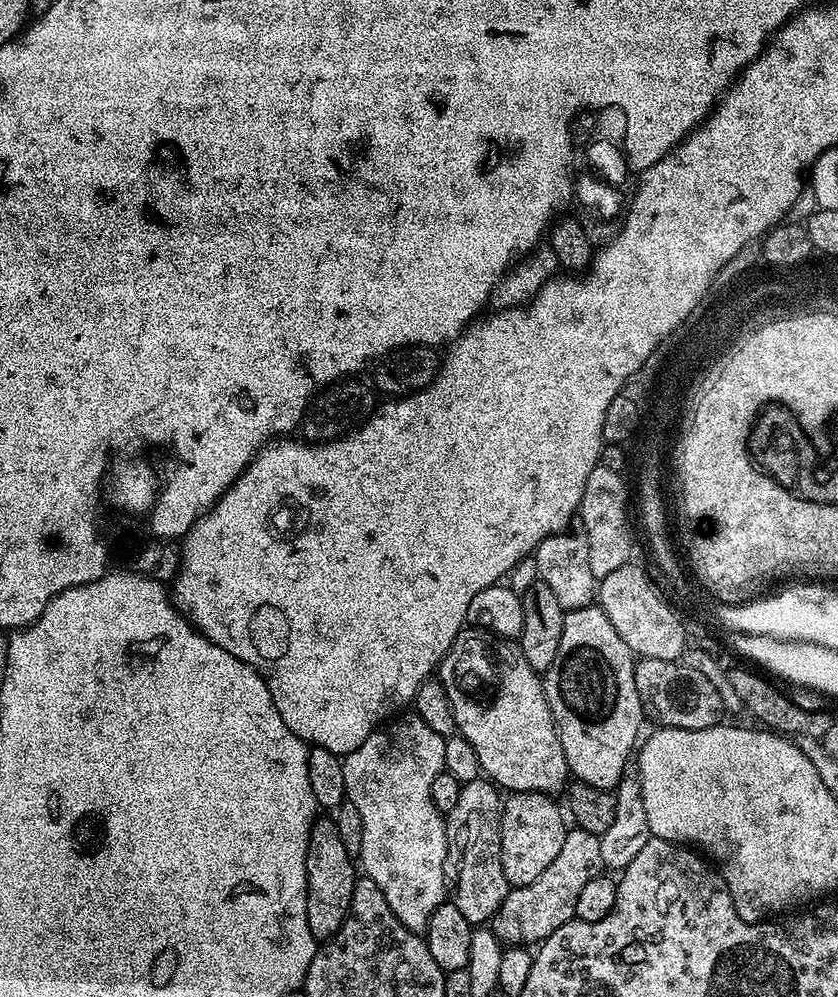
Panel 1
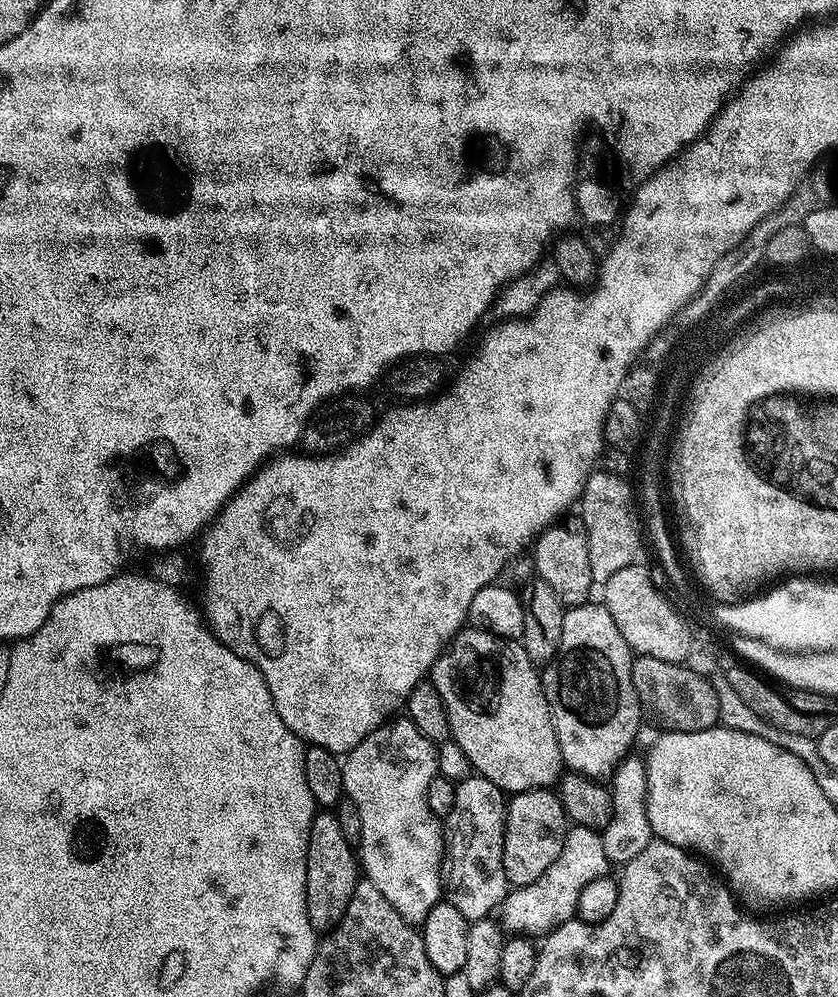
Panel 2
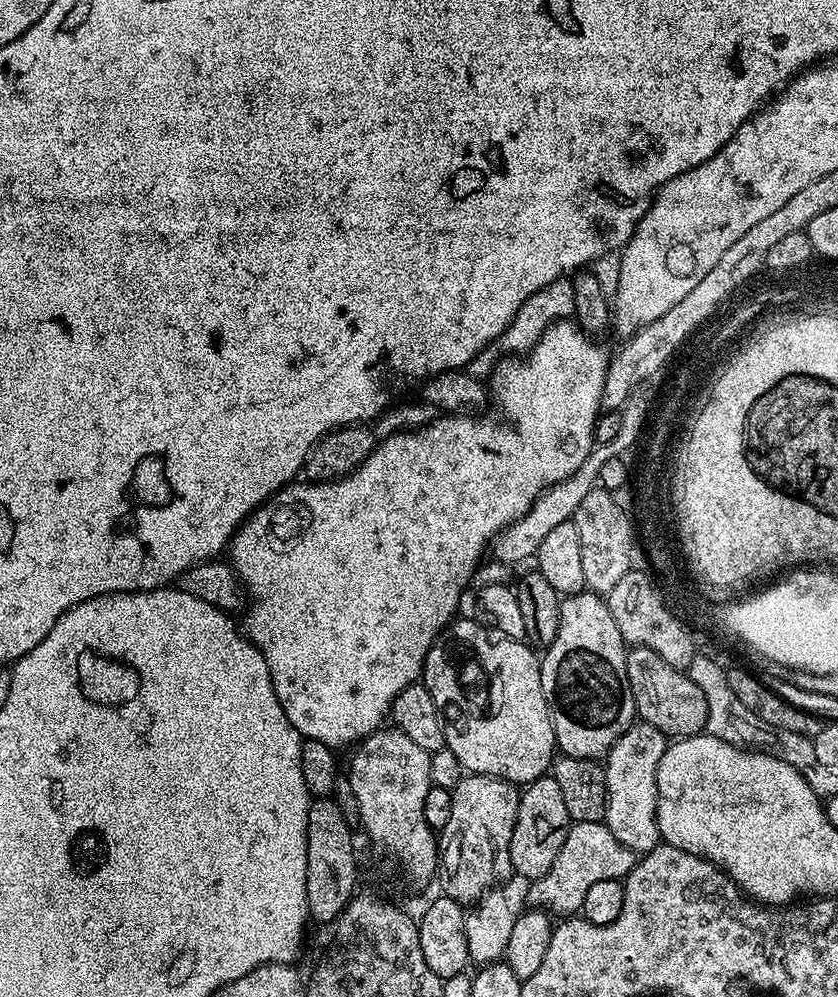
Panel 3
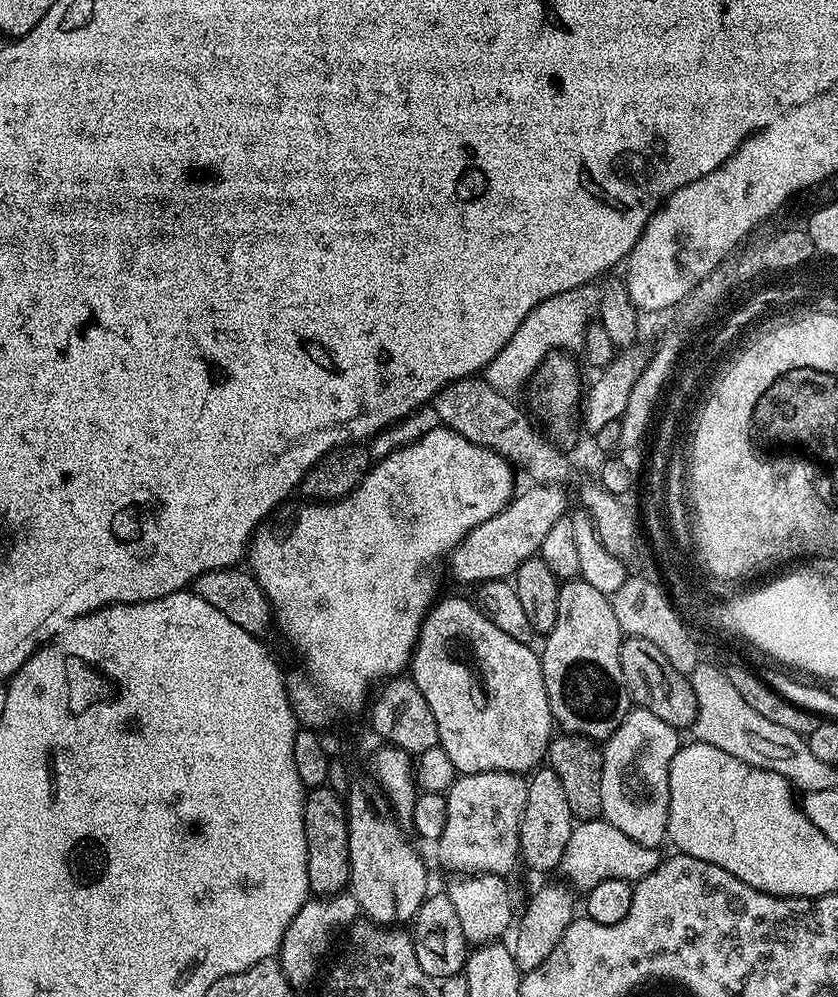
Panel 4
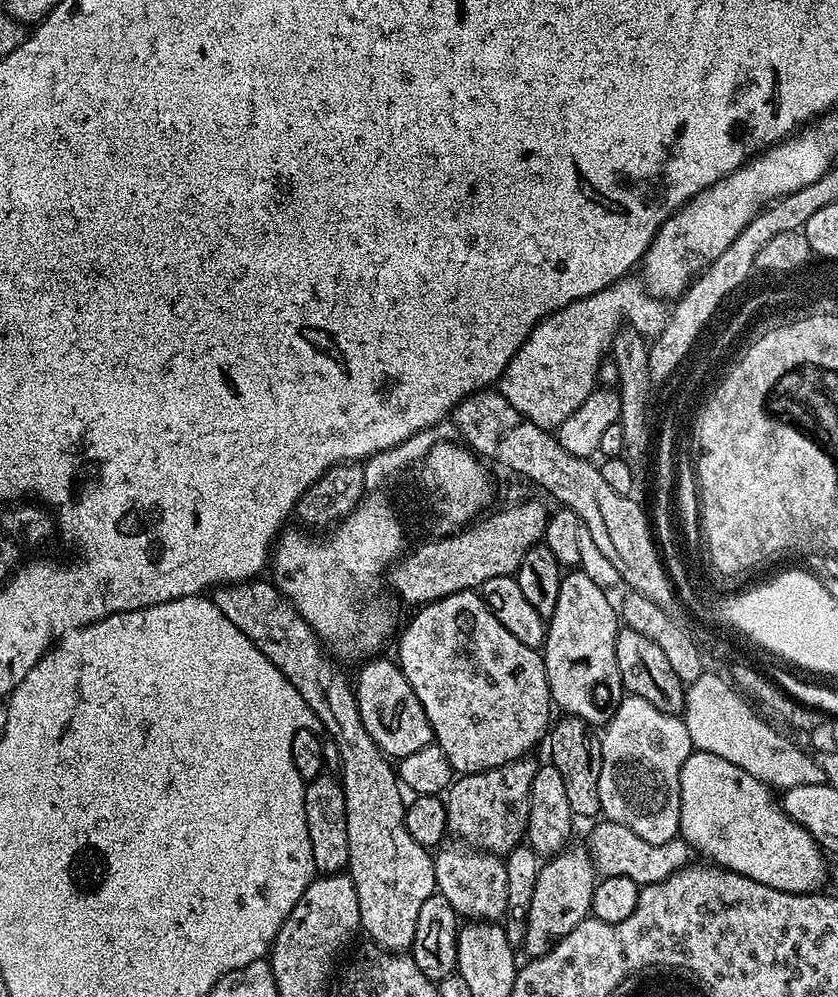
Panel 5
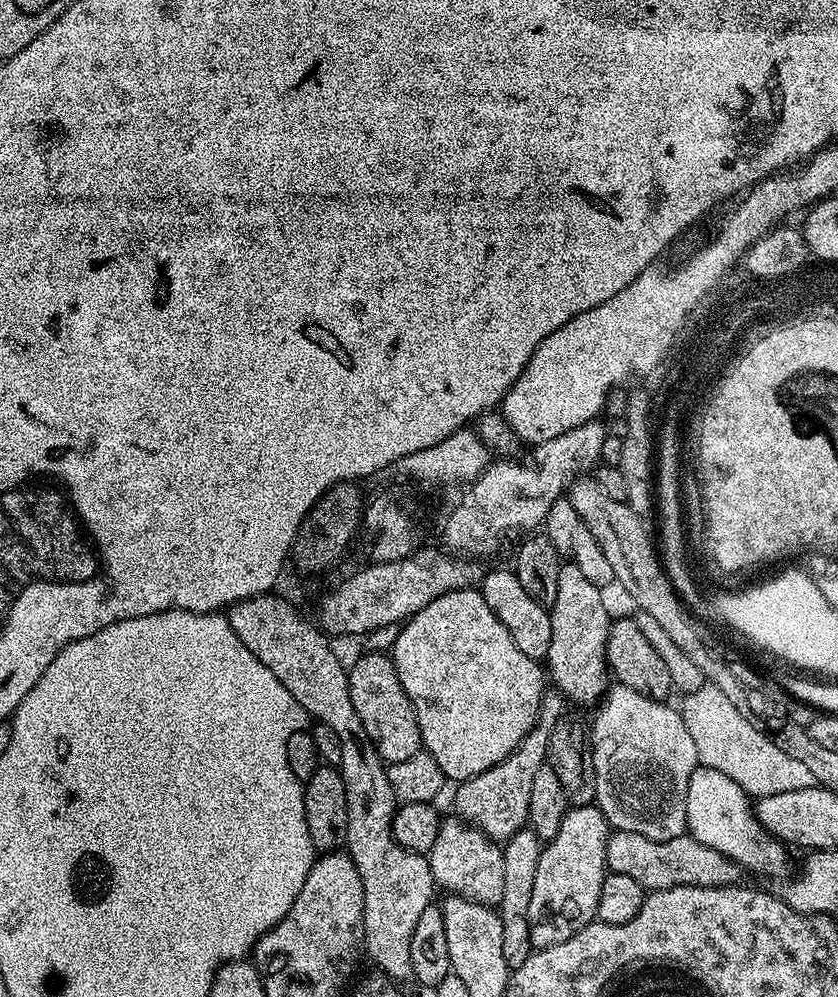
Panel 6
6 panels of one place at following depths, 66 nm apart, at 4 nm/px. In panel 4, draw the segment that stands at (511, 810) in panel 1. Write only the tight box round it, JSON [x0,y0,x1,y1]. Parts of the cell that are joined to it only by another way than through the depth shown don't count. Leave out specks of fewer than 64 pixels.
[520,767,574,872]

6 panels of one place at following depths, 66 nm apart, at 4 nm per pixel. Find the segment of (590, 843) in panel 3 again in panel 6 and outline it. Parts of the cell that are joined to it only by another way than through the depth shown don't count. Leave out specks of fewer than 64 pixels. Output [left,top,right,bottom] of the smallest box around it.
[606,830,742,892]

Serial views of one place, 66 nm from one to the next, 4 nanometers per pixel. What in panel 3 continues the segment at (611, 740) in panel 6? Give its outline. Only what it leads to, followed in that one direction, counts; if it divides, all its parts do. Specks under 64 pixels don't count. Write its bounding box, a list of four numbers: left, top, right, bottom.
[603,722,669,854]

